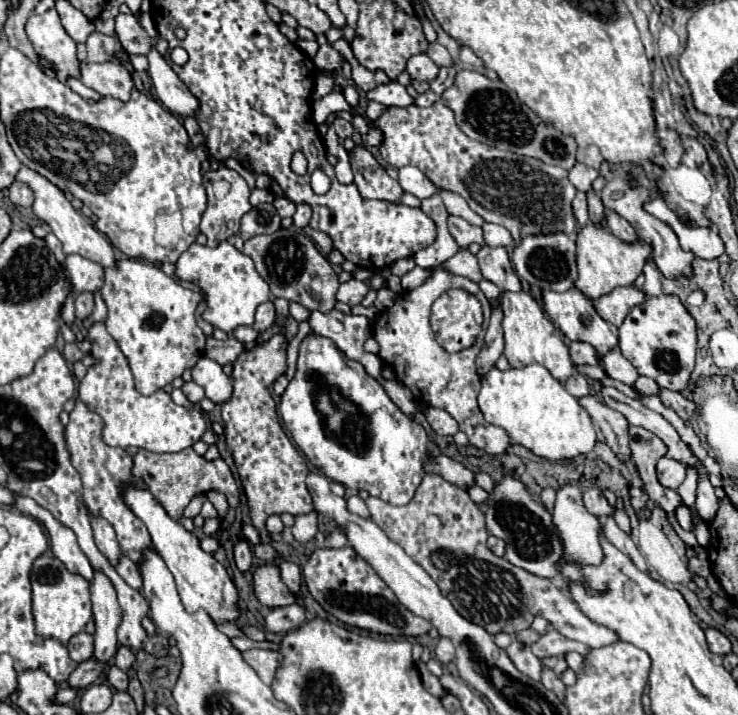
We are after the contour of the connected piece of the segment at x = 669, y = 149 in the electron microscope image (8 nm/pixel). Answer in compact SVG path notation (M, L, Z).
M658 129L658 139L660 139L660 147L662 147L662 155L664 155L666 163L670 167L678 167L680 157L682 157L678 133L672 131L672 129Z

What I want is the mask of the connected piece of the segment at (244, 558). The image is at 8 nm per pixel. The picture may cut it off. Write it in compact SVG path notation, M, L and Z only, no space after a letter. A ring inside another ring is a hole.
M240 541L240 543L234 547L234 561L236 561L236 567L238 567L242 573L250 571L250 567L252 567L252 551L250 551L250 547L248 547L246 541Z

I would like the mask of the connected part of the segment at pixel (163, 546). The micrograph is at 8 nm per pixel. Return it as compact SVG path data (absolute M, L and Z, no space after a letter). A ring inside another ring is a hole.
M128 483L122 487L122 499L132 509L132 513L146 525L152 537L154 551L164 559L166 567L174 575L184 609L198 611L202 607L216 623L234 621L238 617L238 591L226 569L212 555L202 551L198 537L186 531L178 521L174 521L148 489L140 489L136 483Z

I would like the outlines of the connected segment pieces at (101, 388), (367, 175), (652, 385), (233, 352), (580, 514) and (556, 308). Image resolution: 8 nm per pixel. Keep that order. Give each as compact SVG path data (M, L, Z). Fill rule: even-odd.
M94 323L88 331L88 341L92 343L92 357L98 359L96 365L88 367L86 377L82 379L80 387L78 387L78 397L82 401L86 401L86 405L90 405L90 409L94 409L102 419L104 419L104 441L112 447L138 447L138 449L146 449L152 453L178 453L184 451L188 447L192 447L196 441L200 441L200 437L206 431L206 421L202 417L202 413L198 409L188 409L188 407L180 407L176 405L170 395L166 391L158 391L150 397L144 397L136 391L134 387L134 377L130 373L128 361L124 357L124 353L120 351L118 343L108 335L104 323Z
M354 147L348 157L354 171L354 183L364 199L386 199L394 203L400 201L400 195L404 193L400 183L384 171L384 167L368 149Z
M640 377L640 379L636 381L636 389L642 391L644 395L656 395L656 393L658 393L658 385L656 385L656 381L650 379L650 377Z
M203 300L196 309L196 320L199 327L202 327L204 335L206 335L206 351L204 355L214 359L216 363L220 365L226 365L226 363L234 363L236 357L244 351L244 345L240 341L236 341L234 337L228 337L226 341L218 341L212 337L212 331L214 327L206 321L202 321L202 313L206 309L206 300Z
M562 485L558 489L558 497L556 497L552 515L554 515L554 525L558 527L562 543L564 543L564 549L566 549L564 559L560 563L560 569L562 569L562 573L564 573L566 579L578 581L578 577L582 577L582 575L578 573L578 567L574 563L600 565L600 561L602 561L602 547L598 543L600 521L586 511L586 507L582 505L582 491L576 485Z
M570 289L570 291L564 291L564 293L556 293L556 291L544 291L542 293L542 299L544 299L544 311L546 315L554 321L554 325L570 339L570 341L586 341L590 343L598 357L602 359L610 349L614 349L618 345L618 329L612 325L612 333L610 333L610 323L604 321L592 301L578 289Z

